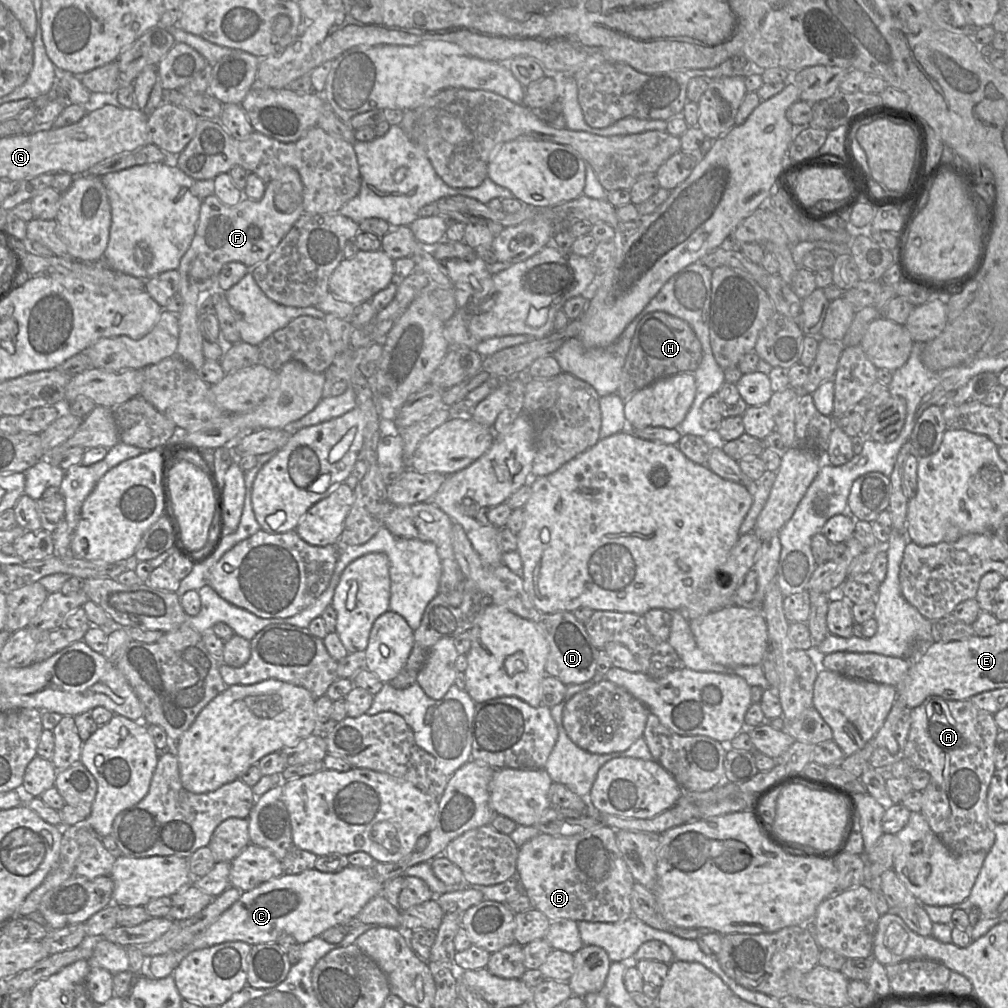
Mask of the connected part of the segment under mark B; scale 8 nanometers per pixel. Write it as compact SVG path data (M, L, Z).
M601 826L573 837L559 838L539 834L522 845L517 857L516 877L521 890L528 896L531 907L542 912L551 922L569 919L576 922L615 923L633 915L630 895L636 881L618 849L616 832L615 829Z

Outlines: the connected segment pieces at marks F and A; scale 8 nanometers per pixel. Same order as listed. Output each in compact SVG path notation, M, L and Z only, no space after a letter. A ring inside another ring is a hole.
M290 166L282 168L277 177L266 184L263 197L254 201L249 198L242 200L235 206L224 205L216 195L210 195L204 199L201 204L200 216L197 229L192 243L182 257L180 266L177 269L180 274L179 293L181 294L184 305L178 315L179 321L179 339L177 346L177 355L189 364L194 370L199 370L204 362L203 338L200 331L200 315L198 315L198 304L202 297L218 289L218 277L222 268L230 262L241 262L247 267L255 267L264 262L278 247L282 239L294 226L297 220L304 214L303 209L303 190L304 185L299 172ZM279 192L287 192L296 202L296 209L291 213L279 211L275 204L275 195Z
M939 696L927 697L919 706L909 710L911 716L911 726L907 742L904 749L904 758L910 761L915 769L920 769L930 774L930 782L922 791L922 808L920 813L927 820L929 827L944 846L954 855L964 855L966 853L986 851L989 852L995 841L996 823L989 817L987 810L987 793L995 769L995 740L999 728L994 720L994 716L975 706L970 700L945 700Z

